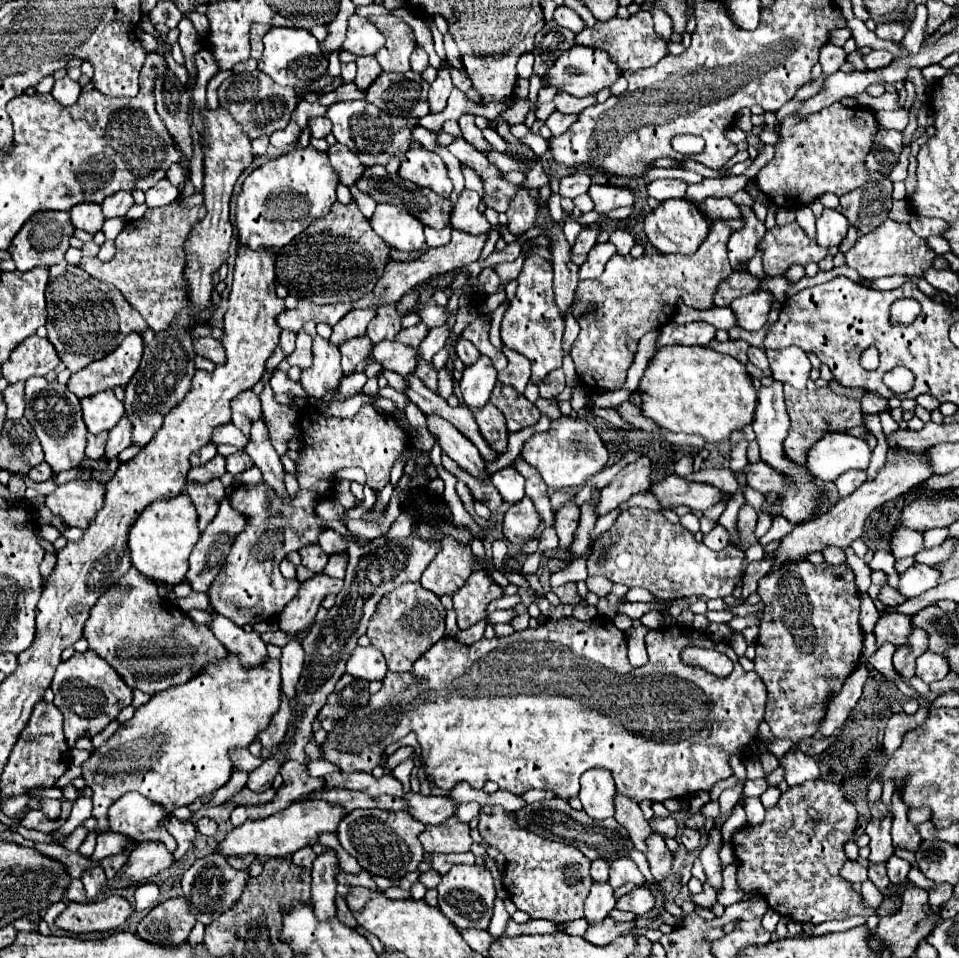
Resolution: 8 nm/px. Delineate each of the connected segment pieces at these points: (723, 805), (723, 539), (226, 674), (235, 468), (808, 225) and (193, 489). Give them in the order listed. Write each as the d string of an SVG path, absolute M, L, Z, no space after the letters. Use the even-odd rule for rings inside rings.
M737 784L735 788L729 788L729 790L725 790L725 792L719 796L721 814L729 814L729 812L733 810L733 806L735 806L737 798L741 796L741 792L743 792L743 788L741 788L741 784Z
M717 524L709 534L703 536L705 546L711 550L723 550L727 546L727 540L729 540L729 532L721 524Z
M227 654L227 660L219 660L219 664L211 664L211 668L203 668L203 672L193 676L187 684L155 694L145 706L137 708L135 716L123 722L105 746L97 748L95 754L81 766L87 786L93 790L93 816L99 822L95 832L107 830L107 808L127 790L137 790L149 800L165 806L171 814L173 808L191 804L195 798L227 784L233 772L229 752L235 748L247 748L259 732L269 728L279 704L279 660L267 658L255 668L243 668L235 654Z
M233 454L233 456L227 456L225 468L229 474L241 474L241 472L253 468L253 464L251 464L251 458L247 454Z
M807 206L803 208L798 208L796 210L796 221L804 229L805 233L810 238L815 238L816 236L816 218L811 209ZM798 213L798 214L797 214Z
M211 480L207 484L187 484L185 492L191 496L201 524L209 524L215 518L219 502L225 496L225 488L219 480Z

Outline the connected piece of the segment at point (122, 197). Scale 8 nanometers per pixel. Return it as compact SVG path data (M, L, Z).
M115 192L115 196L107 196L107 200L103 200L101 204L105 218L125 216L131 206L133 206L133 196L129 192Z

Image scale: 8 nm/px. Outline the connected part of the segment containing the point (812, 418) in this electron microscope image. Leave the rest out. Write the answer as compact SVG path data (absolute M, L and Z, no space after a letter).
M785 386L785 404L787 412L791 416L791 428L789 436L783 442L785 456L793 464L807 464L807 450L815 440L821 440L825 432L845 432L853 426L863 426L863 412L861 412L861 402L855 398L841 398L837 396L829 386L825 388L815 388L813 392L809 390L795 390L791 386Z

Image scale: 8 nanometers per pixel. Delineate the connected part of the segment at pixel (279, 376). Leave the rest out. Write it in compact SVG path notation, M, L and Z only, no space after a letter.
M275 370L275 372L273 372L273 376L271 376L269 384L271 384L271 388L273 388L273 392L275 392L275 394L291 392L291 394L295 394L295 396L307 398L307 394L303 392L301 384L299 384L299 382L291 382L291 380L287 378L287 374L285 374L285 372L281 372L281 370Z

